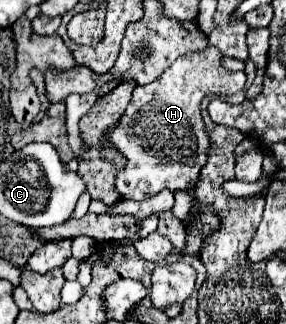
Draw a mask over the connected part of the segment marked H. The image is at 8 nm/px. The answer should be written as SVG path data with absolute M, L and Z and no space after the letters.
M206 47L200 53L178 57L160 79L138 85L120 123L104 137L128 159L116 177L118 193L124 199L150 199L162 189L170 189L172 193L194 189L210 149L210 137L200 115L200 101L208 95L234 95L244 89L244 83L244 71L224 69L222 53Z

